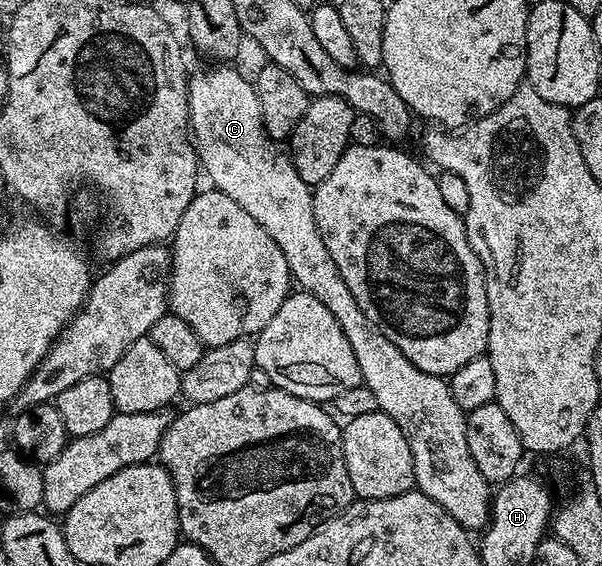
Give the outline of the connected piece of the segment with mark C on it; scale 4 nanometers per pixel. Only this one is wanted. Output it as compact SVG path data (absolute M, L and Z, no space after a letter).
M207 65L202 71L193 71L189 76L189 126L191 128L191 138L193 146L197 153L197 162L200 170L209 174L209 179L214 188L223 193L227 193L227 197L231 197L231 201L236 201L239 205L243 205L243 209L247 209L247 213L251 213L251 217L255 217L255 221L259 221L259 225L263 225L263 229L267 229L267 233L271 237L271 241L275 241L275 245L279 245L279 249L283 249L283 257L287 257L287 265L292 282L296 284L300 290L311 293L315 297L319 297L319 301L323 301L323 305L327 305L327 309L331 309L331 313L335 313L335 321L339 321L339 329L343 329L343 333L347 337L347 341L351 341L351 353L355 353L355 361L359 365L359 373L361 381L367 389L371 389L371 393L375 393L375 401L377 406L383 413L387 413L387 417L391 417L391 421L395 421L395 425L399 425L399 429L403 429L403 433L407 437L407 441L411 445L411 457L413 458L413 481L416 490L422 491L427 497L431 497L439 505L443 505L443 509L447 509L447 513L451 513L451 517L455 517L455 521L459 521L459 525L463 525L465 530L470 533L480 532L488 527L491 518L491 484L483 477L483 473L479 473L479 465L475 465L475 460L471 457L471 449L467 449L467 433L465 432L466 412L453 399L453 394L449 388L448 382L440 375L432 375L431 373L423 373L423 369L416 367L411 361L407 361L407 357L403 357L403 353L395 345L391 345L391 341L387 341L387 337L383 337L381 328L377 327L371 321L367 321L367 317L363 313L363 309L359 309L359 305L355 301L355 297L351 297L351 289L347 289L347 281L343 281L343 273L339 273L339 265L335 265L335 261L331 258L331 253L327 253L327 245L323 245L323 237L319 233L319 225L315 221L315 213L313 212L313 191L310 184L303 181L303 177L299 177L299 173L295 173L293 161L289 158L284 150L281 151L276 142L270 139L269 134L265 131L263 125L263 117L259 109L259 97L257 96L256 86L252 82L249 83L236 71L233 65Z

